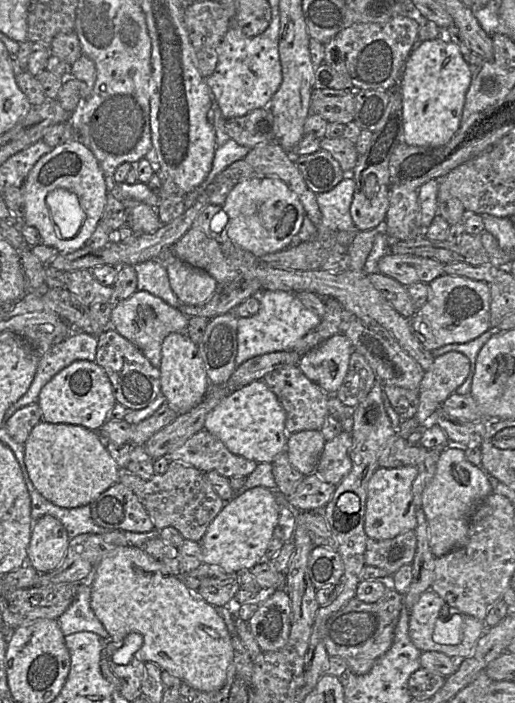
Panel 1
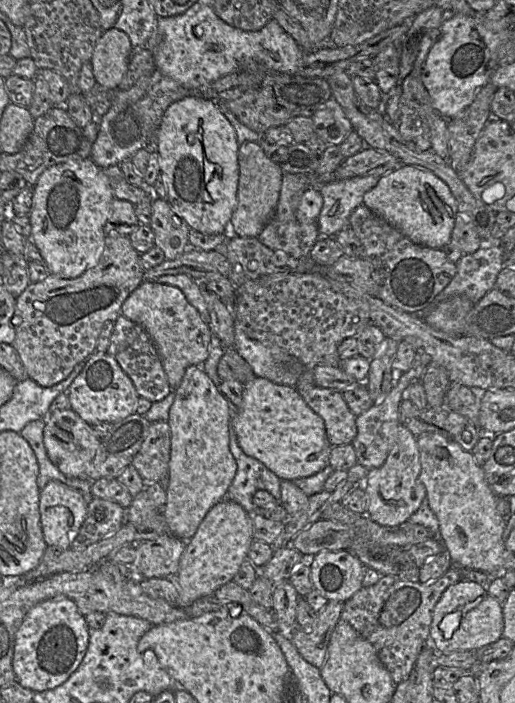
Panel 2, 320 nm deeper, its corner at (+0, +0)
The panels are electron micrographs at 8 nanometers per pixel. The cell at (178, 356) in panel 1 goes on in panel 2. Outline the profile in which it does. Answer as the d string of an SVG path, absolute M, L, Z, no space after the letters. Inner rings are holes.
M201 366L186 369L169 410L169 484L162 508L168 532L188 541L209 510L225 499L236 475L237 463L229 448L230 413L227 398Z

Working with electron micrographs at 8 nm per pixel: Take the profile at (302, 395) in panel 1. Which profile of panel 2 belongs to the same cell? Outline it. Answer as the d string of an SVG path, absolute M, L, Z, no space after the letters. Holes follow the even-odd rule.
M299 383L296 390L307 405L323 419L331 446L352 444L357 435L357 416L351 412L341 392L315 384Z

